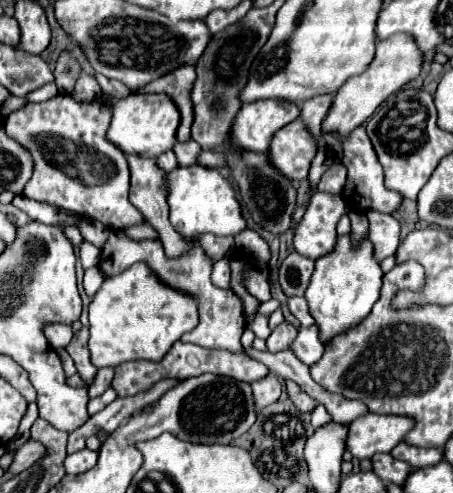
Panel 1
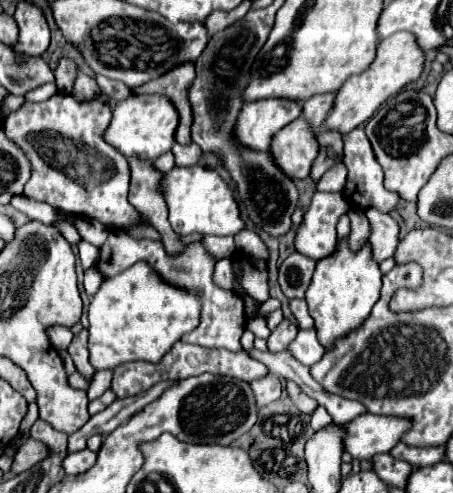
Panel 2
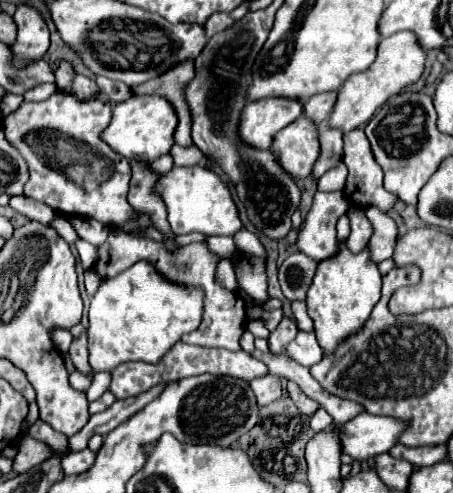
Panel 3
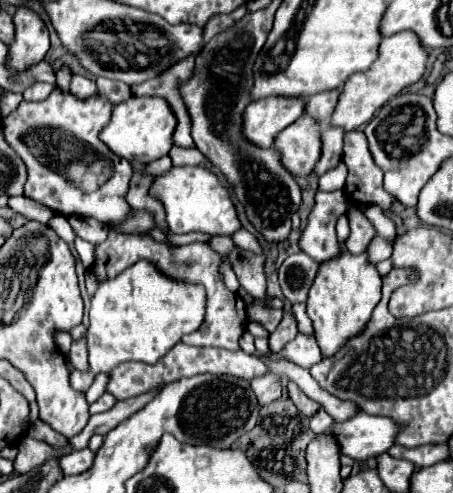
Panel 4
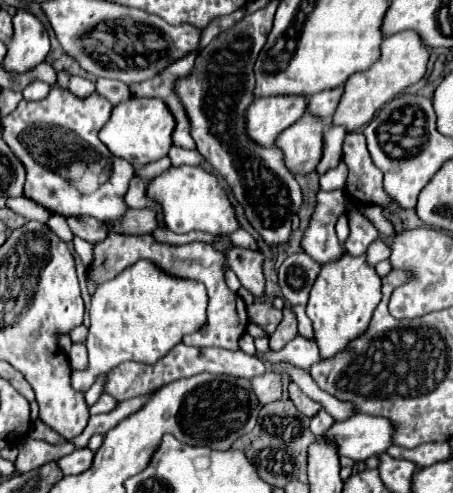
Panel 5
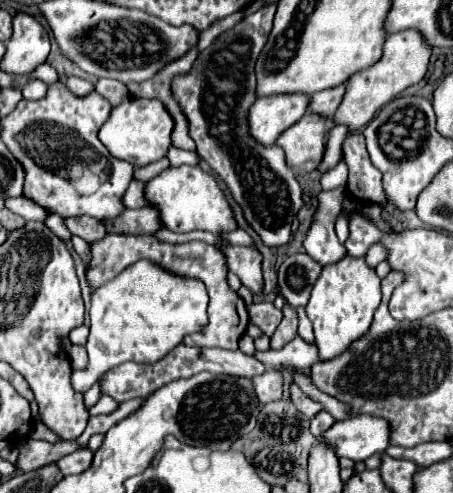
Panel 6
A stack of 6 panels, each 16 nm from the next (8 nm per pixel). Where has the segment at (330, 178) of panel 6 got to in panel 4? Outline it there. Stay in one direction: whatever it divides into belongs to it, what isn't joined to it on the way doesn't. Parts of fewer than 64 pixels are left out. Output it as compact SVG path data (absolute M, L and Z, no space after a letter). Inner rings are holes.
M340 162L336 168L328 170L324 176L320 176L320 190L342 190L346 182L346 164Z

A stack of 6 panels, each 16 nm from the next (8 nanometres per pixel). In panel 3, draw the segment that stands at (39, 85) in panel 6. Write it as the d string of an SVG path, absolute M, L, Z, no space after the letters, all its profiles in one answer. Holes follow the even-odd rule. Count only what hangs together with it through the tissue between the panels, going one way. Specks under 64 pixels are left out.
M42 84L42 86L36 86L32 90L28 90L24 94L24 100L32 100L32 102L40 102L40 100L46 100L50 98L50 94L56 92L56 86L54 84Z

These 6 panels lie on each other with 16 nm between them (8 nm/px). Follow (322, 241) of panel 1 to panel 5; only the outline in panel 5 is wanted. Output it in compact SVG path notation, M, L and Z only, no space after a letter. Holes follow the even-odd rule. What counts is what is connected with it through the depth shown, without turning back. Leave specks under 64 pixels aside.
M342 190L318 192L316 206L310 214L308 228L302 236L302 250L318 264L332 262L342 256L344 246L336 238L336 220L346 212L346 198Z

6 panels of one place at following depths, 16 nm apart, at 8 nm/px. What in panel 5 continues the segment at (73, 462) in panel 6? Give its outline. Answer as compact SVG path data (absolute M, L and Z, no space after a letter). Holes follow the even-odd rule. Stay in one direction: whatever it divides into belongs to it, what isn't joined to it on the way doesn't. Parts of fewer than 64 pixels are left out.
M82 448L82 450L74 450L72 454L64 456L58 460L60 470L68 476L68 474L82 474L84 470L88 470L94 462L94 452L90 448Z

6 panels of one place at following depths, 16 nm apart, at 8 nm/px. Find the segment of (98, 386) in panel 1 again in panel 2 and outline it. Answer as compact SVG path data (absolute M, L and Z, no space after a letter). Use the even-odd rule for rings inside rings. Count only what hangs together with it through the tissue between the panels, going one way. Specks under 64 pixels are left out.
M106 368L106 370L98 370L96 376L94 376L94 382L92 386L88 388L88 398L98 398L108 386L110 386L110 380L112 380L112 370Z

